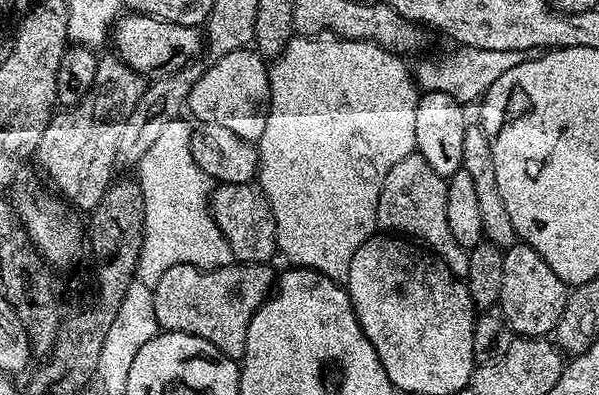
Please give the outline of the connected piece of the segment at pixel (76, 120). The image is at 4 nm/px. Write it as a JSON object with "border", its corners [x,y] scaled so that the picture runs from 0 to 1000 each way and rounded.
{"border":[[[197,142],[165,147],[155,223],[125,268],[100,276],[85,291],[85,311],[68,344],[62,382],[65,420],[85,458],[93,494],[114,524],[150,537],[162,527],[189,458],[185,435],[195,425],[195,372],[209,314],[229,273],[229,253],[245,230],[240,190],[227,182]]]}

